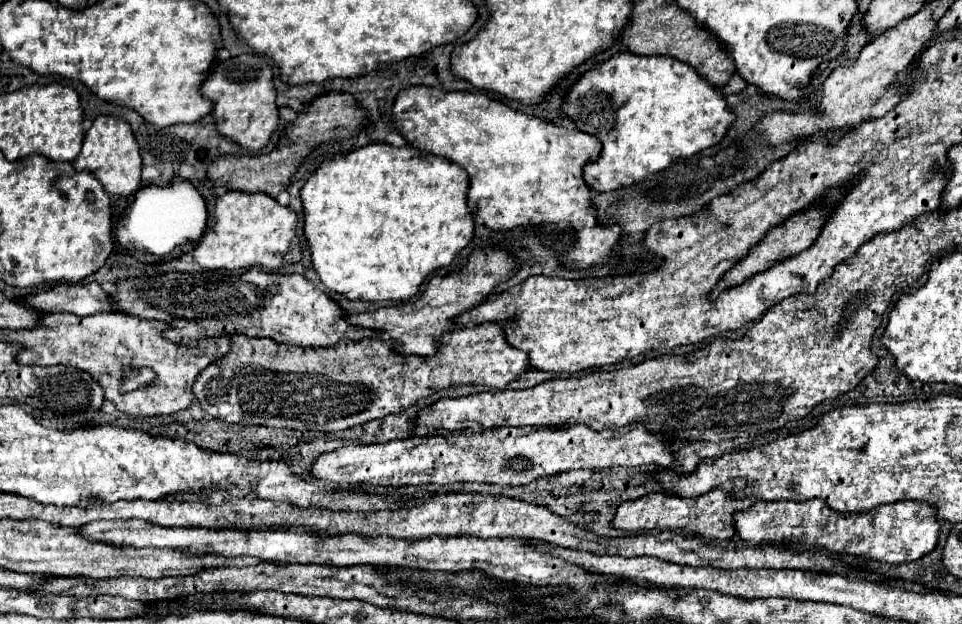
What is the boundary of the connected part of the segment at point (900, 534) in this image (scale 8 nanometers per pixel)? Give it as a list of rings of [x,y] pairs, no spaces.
[[[819,498],[805,502],[765,502],[757,500],[745,512],[737,512],[735,516],[737,534],[749,544],[777,542],[789,544],[795,548],[827,548],[833,554],[851,554],[875,558],[887,564],[913,562],[921,556],[929,554],[937,542],[941,524],[933,512],[933,506],[921,502],[895,502],[879,506],[877,510],[859,512],[859,514],[839,514],[827,508],[827,504]]]

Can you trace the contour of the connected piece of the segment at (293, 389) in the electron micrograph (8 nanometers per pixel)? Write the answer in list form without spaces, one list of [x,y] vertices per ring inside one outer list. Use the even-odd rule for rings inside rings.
[[[479,324],[473,328],[455,328],[447,332],[437,346],[433,356],[399,356],[393,350],[391,340],[363,338],[359,342],[341,340],[337,348],[297,348],[277,344],[269,338],[249,338],[243,334],[231,336],[229,352],[209,364],[195,384],[193,394],[201,408],[217,420],[293,428],[293,430],[317,430],[317,432],[339,432],[365,424],[387,414],[401,412],[413,406],[421,398],[429,398],[431,390],[459,386],[459,384],[483,384],[493,390],[503,390],[511,380],[525,374],[529,368],[527,354],[509,346],[501,324]]]

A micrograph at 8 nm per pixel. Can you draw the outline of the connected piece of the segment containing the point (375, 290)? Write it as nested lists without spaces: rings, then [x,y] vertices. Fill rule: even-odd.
[[[369,142],[367,146],[361,146],[349,154],[336,155],[327,162],[323,162],[313,175],[305,182],[303,190],[301,190],[301,198],[303,198],[303,212],[305,212],[305,238],[309,242],[309,248],[311,248],[311,258],[313,258],[313,266],[317,270],[317,274],[321,276],[321,282],[337,292],[337,294],[343,294],[347,296],[349,300],[367,300],[367,302],[385,302],[385,300],[409,300],[413,298],[421,284],[431,276],[435,274],[437,270],[441,268],[447,268],[455,256],[469,246],[469,242],[473,240],[473,232],[475,232],[475,222],[473,222],[473,212],[467,204],[467,188],[469,188],[469,174],[445,160],[445,158],[439,158],[439,156],[433,156],[433,154],[427,154],[427,152],[421,152],[413,146],[391,146],[391,144],[385,144],[385,142]]]

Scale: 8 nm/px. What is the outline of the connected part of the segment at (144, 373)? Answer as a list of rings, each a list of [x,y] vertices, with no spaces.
[[[125,368],[121,378],[121,392],[133,392],[145,384],[155,380],[155,372],[151,368]]]

